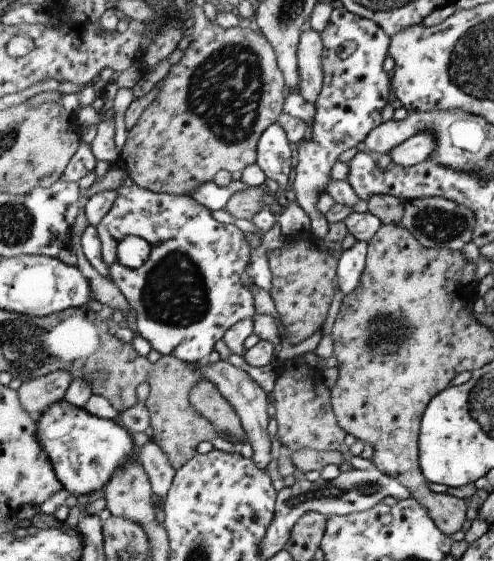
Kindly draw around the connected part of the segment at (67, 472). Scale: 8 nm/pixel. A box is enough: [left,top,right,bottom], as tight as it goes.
[38,399,138,495]

